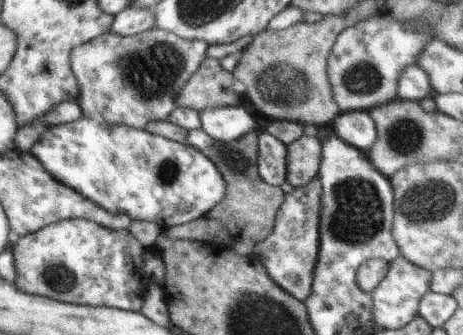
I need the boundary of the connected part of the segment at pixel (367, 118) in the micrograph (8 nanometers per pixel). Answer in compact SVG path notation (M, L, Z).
M368 111L341 113L332 127L333 134L362 150L368 150L375 144L376 124Z

